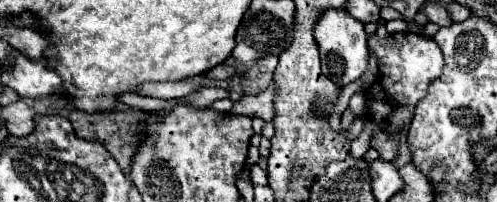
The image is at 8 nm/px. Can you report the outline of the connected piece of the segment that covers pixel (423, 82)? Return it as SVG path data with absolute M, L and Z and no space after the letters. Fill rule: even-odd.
M410 31L388 35L386 39L376 39L376 35L372 35L368 39L368 47L378 57L378 65L380 65L380 77L370 87L370 95L366 95L366 103L368 103L366 113L376 125L376 137L372 141L372 147L380 151L380 157L384 161L392 161L398 151L400 129L410 125L416 103L424 97L424 93L428 93L428 85L442 73L444 59L434 39L426 39ZM386 129L394 131L396 137L390 137Z

